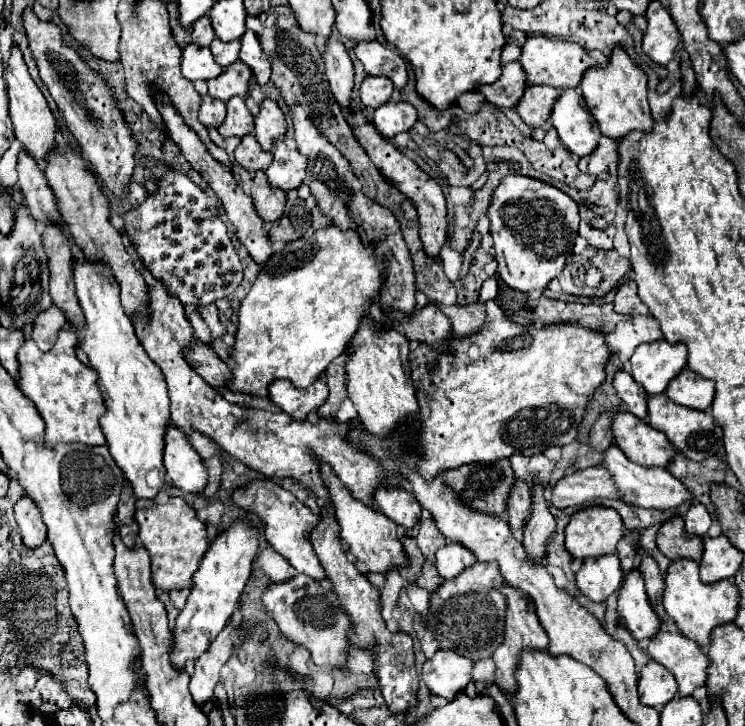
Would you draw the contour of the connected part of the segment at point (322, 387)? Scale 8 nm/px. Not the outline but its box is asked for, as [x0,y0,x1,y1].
[268,378,328,420]

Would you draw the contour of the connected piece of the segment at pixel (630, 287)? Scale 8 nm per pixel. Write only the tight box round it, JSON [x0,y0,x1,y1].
[614,280,648,316]

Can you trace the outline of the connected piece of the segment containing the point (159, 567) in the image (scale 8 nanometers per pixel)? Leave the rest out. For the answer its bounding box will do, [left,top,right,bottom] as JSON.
[136,498,208,592]

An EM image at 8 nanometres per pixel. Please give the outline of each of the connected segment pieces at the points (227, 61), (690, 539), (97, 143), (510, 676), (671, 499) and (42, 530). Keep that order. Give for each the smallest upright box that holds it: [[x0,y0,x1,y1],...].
[[210,38,240,66],[658,516,702,560],[22,8,136,198],[494,586,548,694],[602,446,696,512],[14,496,46,548]]

